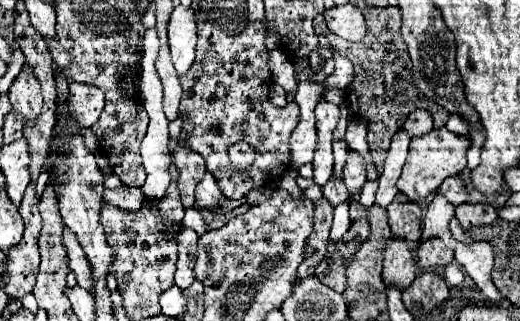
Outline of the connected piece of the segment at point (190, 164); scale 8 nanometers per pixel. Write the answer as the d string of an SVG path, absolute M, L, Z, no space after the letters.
M178 146L176 168L180 172L178 188L180 188L182 204L184 204L184 208L192 208L196 204L196 200L194 200L196 186L200 184L200 180L206 174L206 162L204 162L204 158L200 158L200 154L196 154L184 146Z

